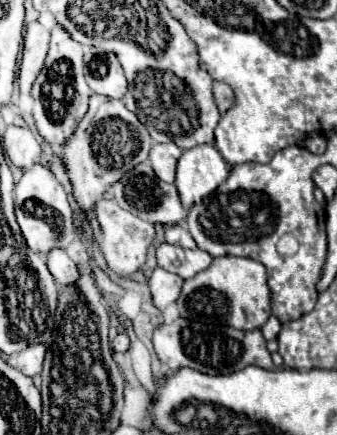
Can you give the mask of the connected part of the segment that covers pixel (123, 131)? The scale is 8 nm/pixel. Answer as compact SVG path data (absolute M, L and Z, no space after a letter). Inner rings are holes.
M91 95L89 111L79 121L75 133L61 145L59 151L61 163L69 175L73 197L77 203L77 211L73 217L77 233L83 233L87 229L95 201L103 197L103 193L123 177L123 173L147 161L151 145L153 139L147 133L147 127L119 99Z

